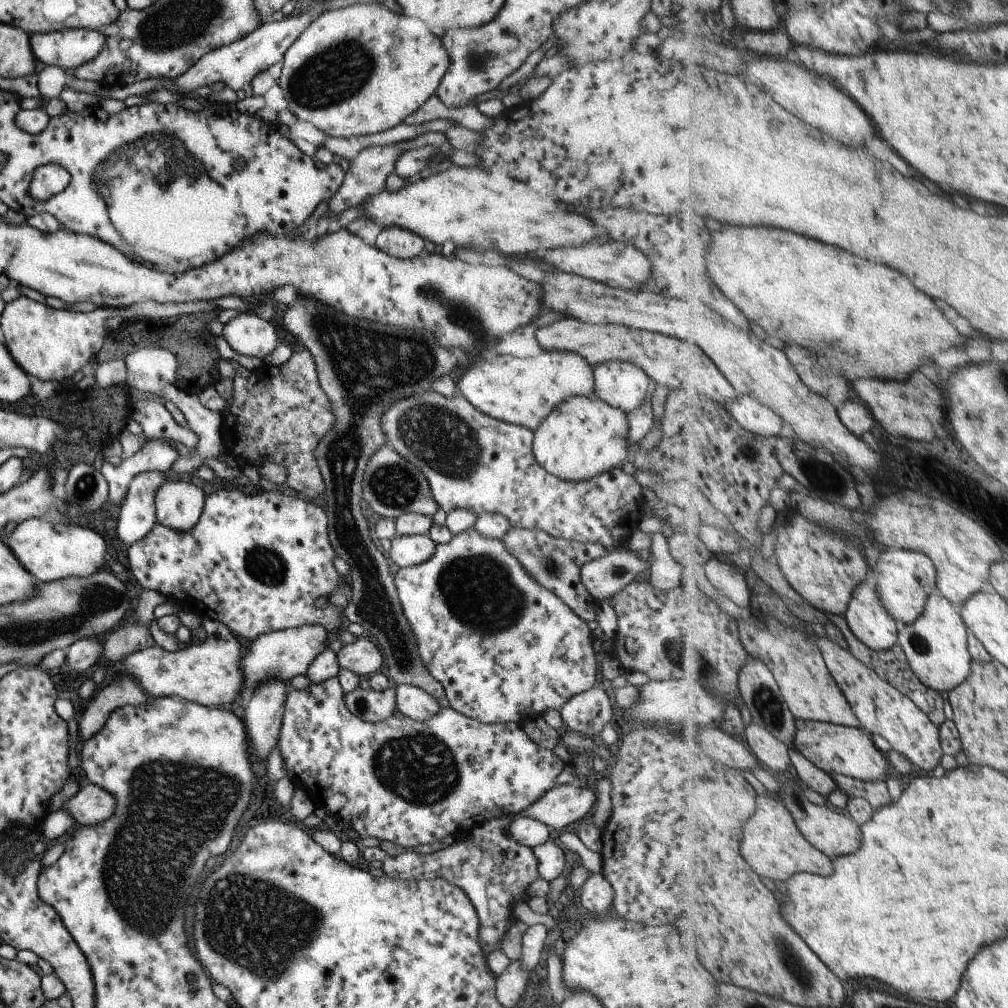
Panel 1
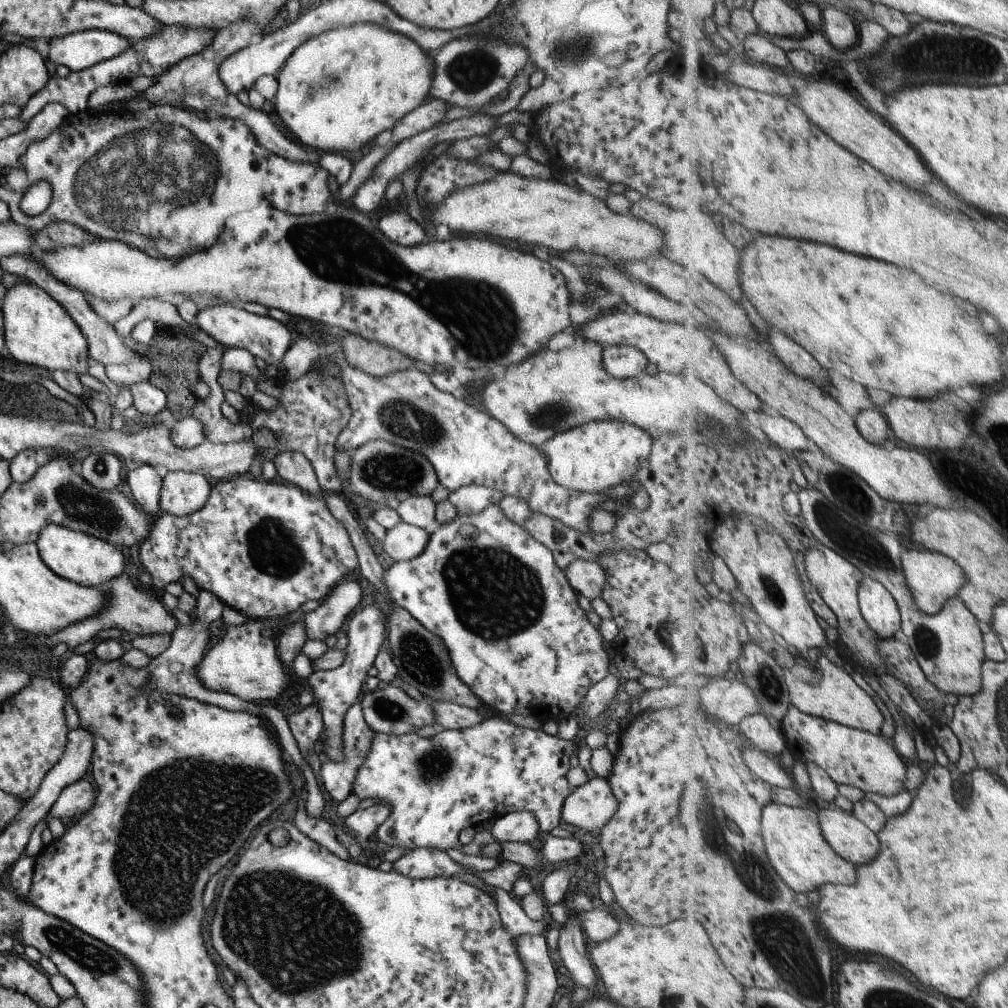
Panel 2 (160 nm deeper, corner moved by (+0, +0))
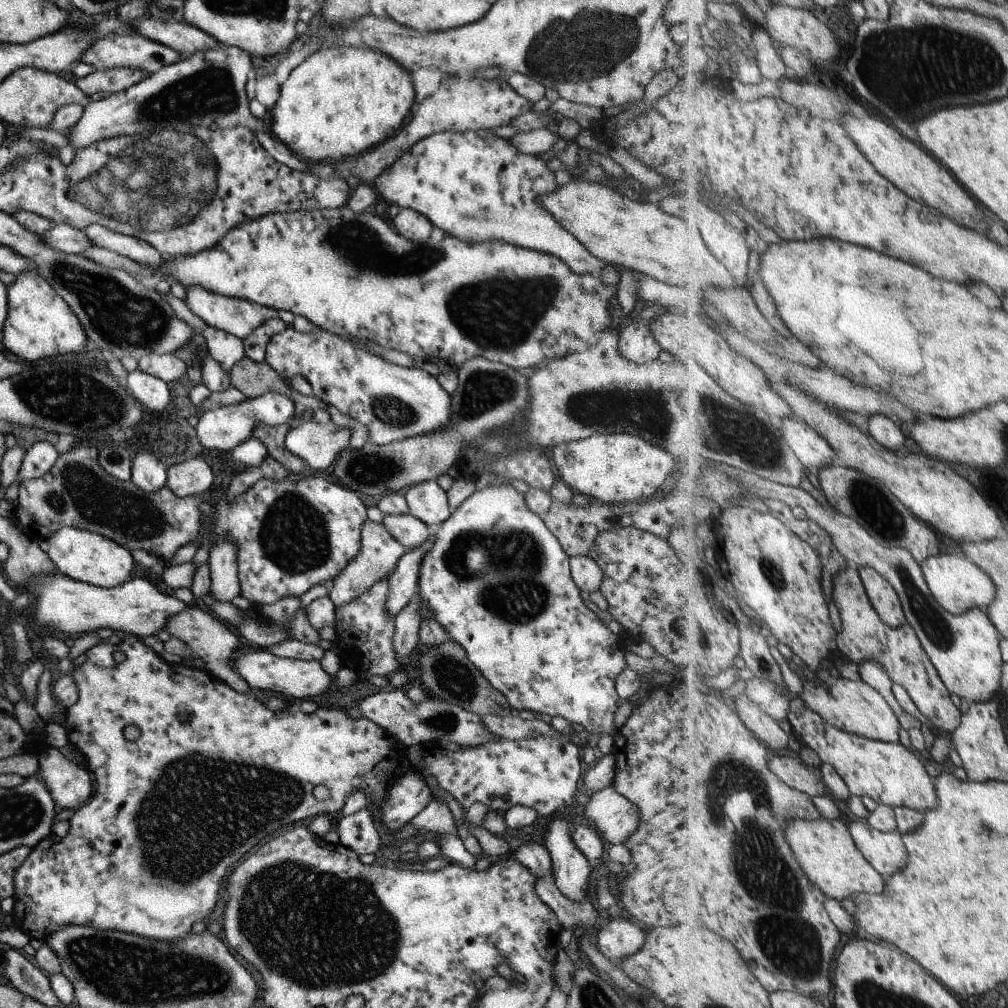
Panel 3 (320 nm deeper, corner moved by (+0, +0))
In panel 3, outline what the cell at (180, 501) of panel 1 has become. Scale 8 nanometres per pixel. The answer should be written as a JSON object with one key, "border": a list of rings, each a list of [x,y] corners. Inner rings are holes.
{"border":[[[192,457],[166,468],[166,487],[179,498],[203,494],[213,484],[213,472],[203,457]]]}

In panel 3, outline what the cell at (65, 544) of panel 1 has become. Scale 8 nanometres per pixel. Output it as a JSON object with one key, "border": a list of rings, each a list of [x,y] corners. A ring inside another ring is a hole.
{"border":[[[63,527],[37,543],[39,548],[47,553],[55,570],[73,580],[110,589],[130,578],[129,574],[133,568],[131,552],[103,535],[73,527]]]}

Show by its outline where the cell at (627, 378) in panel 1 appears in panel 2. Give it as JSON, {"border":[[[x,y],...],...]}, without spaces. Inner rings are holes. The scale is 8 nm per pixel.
{"border":[[[611,345],[602,350],[602,365],[615,378],[625,378],[638,375],[649,369],[645,355],[633,345]]]}

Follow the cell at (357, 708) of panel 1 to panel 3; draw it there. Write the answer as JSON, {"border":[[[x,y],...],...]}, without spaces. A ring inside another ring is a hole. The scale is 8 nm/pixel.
{"border":[[[389,690],[389,692],[378,692],[364,698],[357,707],[361,711],[361,716],[373,721],[378,728],[385,729],[395,740],[407,747],[439,740],[455,742],[460,747],[480,747],[488,741],[499,738],[489,732],[478,714],[467,712],[461,707],[428,695],[419,706],[415,706],[403,692]]]}

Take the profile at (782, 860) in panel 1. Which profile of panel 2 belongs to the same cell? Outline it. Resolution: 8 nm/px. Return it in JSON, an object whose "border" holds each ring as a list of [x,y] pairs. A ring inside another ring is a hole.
{"border":[[[771,803],[762,812],[762,833],[771,862],[795,892],[813,892],[823,885],[857,884],[858,867],[840,855],[825,838],[820,814],[809,808]]]}

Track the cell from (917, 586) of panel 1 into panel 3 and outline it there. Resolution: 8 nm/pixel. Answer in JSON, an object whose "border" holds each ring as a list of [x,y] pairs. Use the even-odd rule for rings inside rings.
{"border":[[[961,552],[929,557],[921,568],[933,596],[953,614],[964,615],[977,607],[986,609],[998,596],[998,586],[993,577]]]}

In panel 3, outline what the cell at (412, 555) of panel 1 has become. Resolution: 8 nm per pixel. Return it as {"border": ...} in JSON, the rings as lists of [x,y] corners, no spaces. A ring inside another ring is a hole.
{"border":[[[409,513],[382,515],[382,524],[406,550],[421,547],[427,540],[431,540],[432,529]]]}

